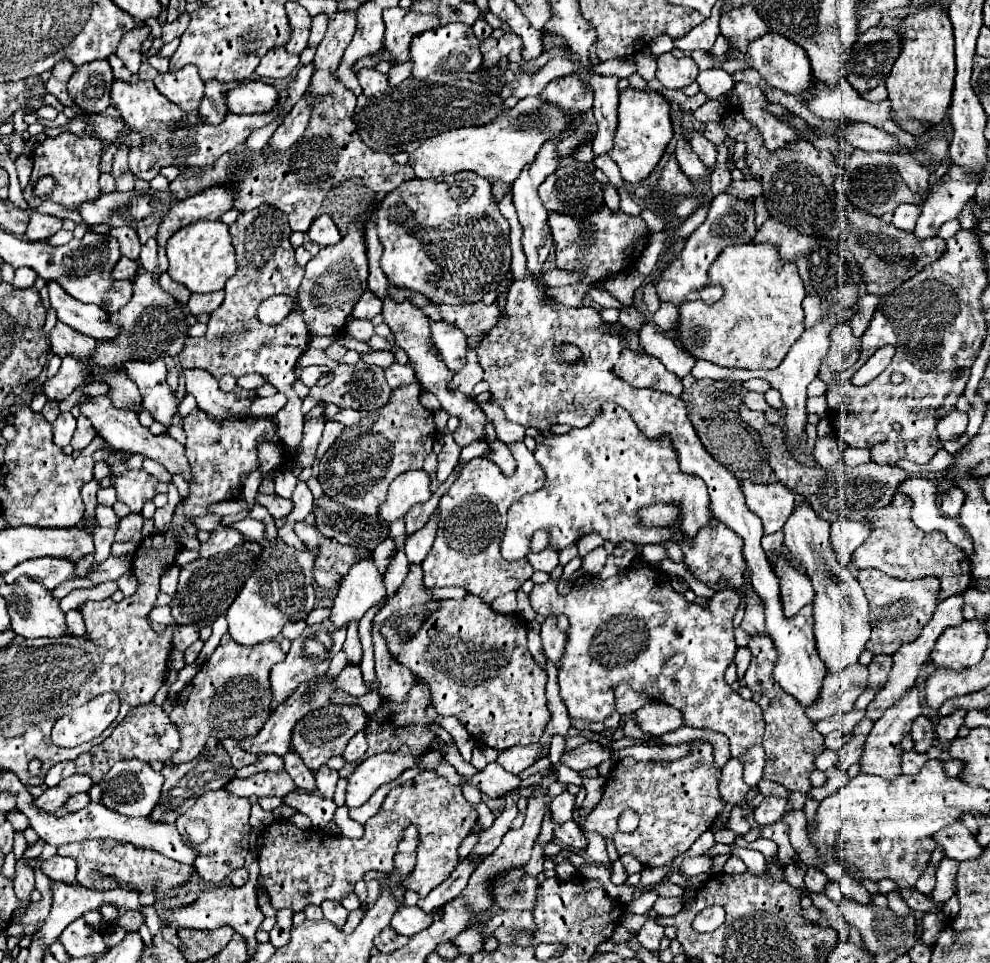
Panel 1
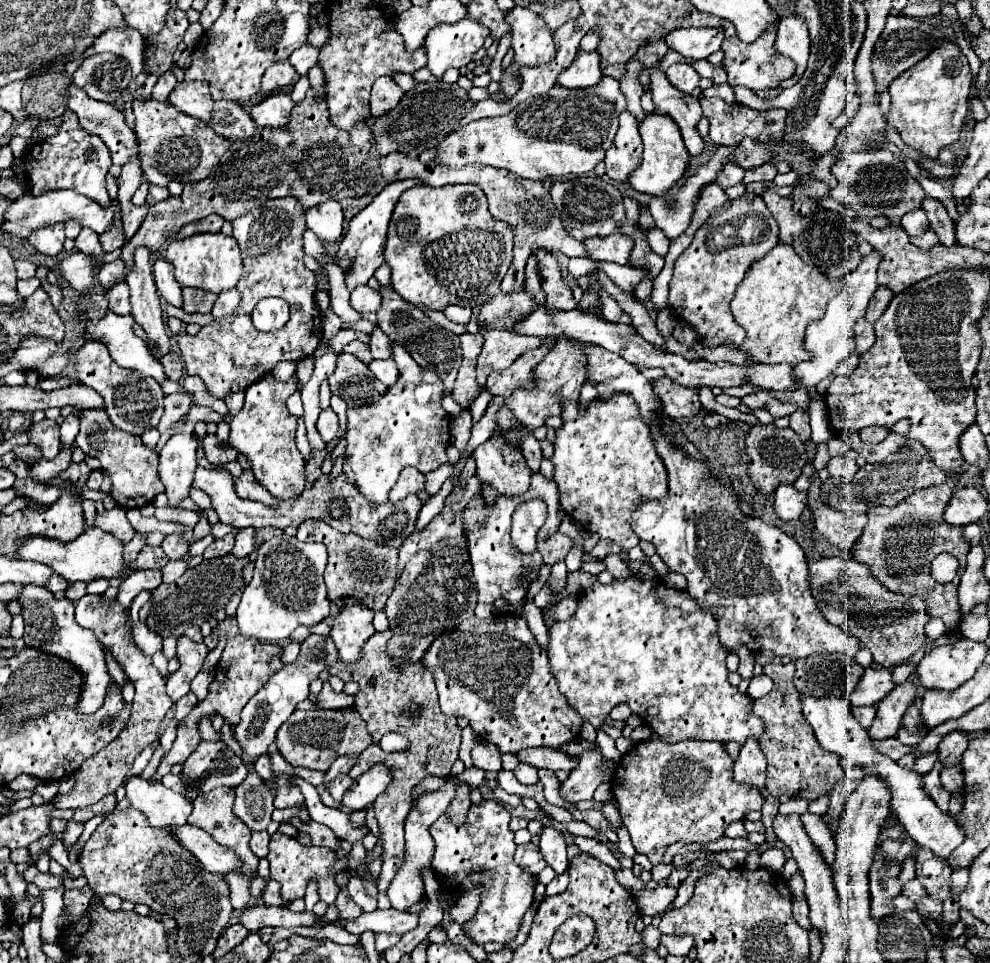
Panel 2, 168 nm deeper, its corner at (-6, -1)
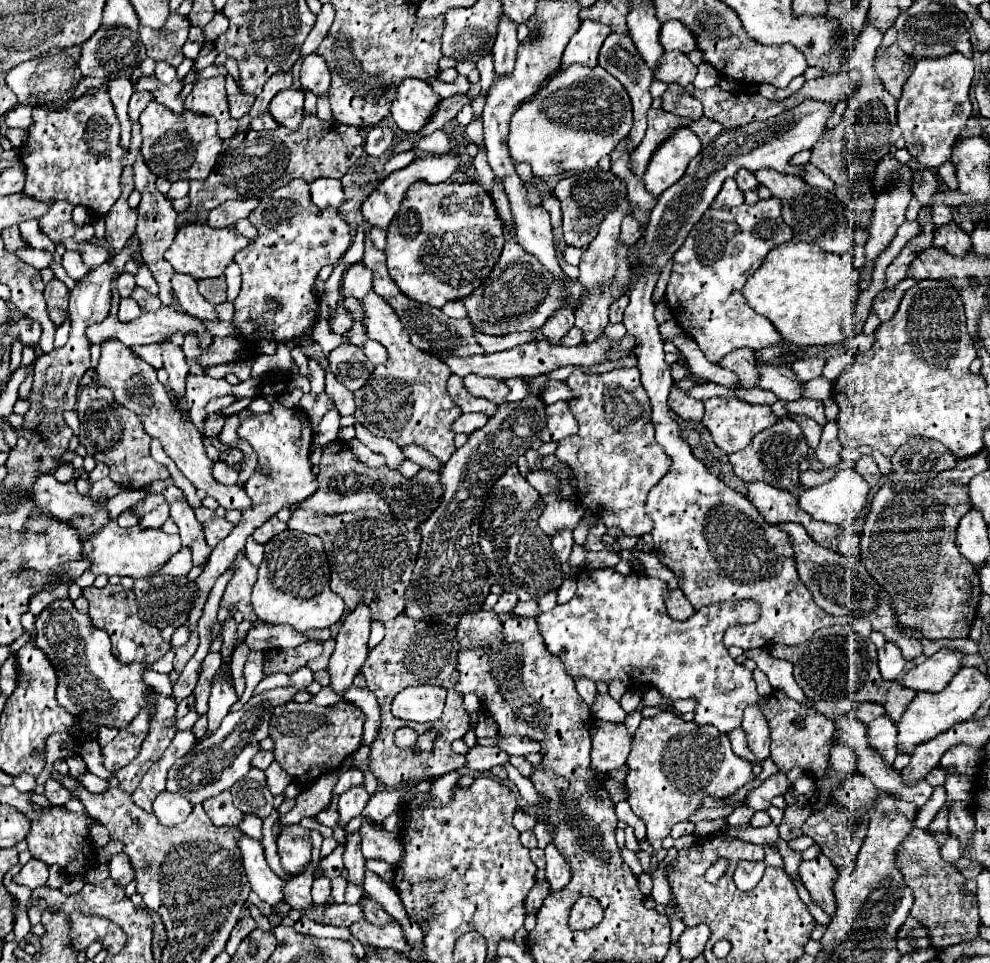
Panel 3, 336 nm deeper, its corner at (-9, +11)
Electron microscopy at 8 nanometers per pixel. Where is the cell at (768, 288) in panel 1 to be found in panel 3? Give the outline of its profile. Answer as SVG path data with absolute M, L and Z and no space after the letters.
M789 241L773 249L763 265L749 277L747 285L743 287L743 297L753 309L759 309L777 331L783 335L785 341L795 345L835 345L841 343L849 333L841 329L841 321L851 317L859 303L859 271L853 265L853 253L827 253L821 251L817 245L811 243L795 243Z

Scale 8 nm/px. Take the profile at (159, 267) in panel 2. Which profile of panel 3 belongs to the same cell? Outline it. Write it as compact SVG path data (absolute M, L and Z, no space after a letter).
M177 273L171 283L173 283L173 289L175 289L175 297L177 297L177 301L179 301L179 305L185 313L189 313L197 319L203 319L203 321L219 321L215 305L209 303L197 291L197 281L193 277Z

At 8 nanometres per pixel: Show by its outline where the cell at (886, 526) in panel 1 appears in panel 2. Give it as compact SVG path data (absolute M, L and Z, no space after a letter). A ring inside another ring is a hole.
M952 477L944 485L918 489L894 507L878 505L868 509L868 523L854 547L854 559L858 563L866 563L872 575L876 575L882 585L902 595L926 597L928 615L940 617L948 629L952 629L960 621L960 605L958 605L956 591L958 591L958 583L964 573L966 555L970 549L970 545L962 537L960 527L952 527L942 519L944 507L952 497L952 487L956 485L956 481L958 477ZM938 553L950 553L960 563L954 581L944 585L936 583L930 575L930 563Z

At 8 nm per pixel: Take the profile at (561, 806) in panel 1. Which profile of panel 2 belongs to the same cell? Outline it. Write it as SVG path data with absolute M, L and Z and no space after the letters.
M544 827L542 839L540 839L540 851L544 855L544 861L560 875L568 869L566 859L566 841L564 833L556 827Z

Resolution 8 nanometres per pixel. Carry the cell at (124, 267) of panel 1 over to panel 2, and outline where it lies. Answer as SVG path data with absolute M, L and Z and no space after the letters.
M116 259L116 261L112 261L112 263L108 263L108 265L104 265L104 267L100 269L98 281L100 281L100 285L104 285L104 287L112 287L114 283L120 281L120 277L122 277L124 273L126 273L126 263L124 263L122 259Z

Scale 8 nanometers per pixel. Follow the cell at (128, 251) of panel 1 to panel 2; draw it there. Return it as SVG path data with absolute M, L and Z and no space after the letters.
M136 249L134 269L126 275L130 287L130 303L134 321L148 333L150 343L158 345L160 357L170 353L168 331L164 327L164 315L160 309L160 297L152 281L152 253L150 249Z

